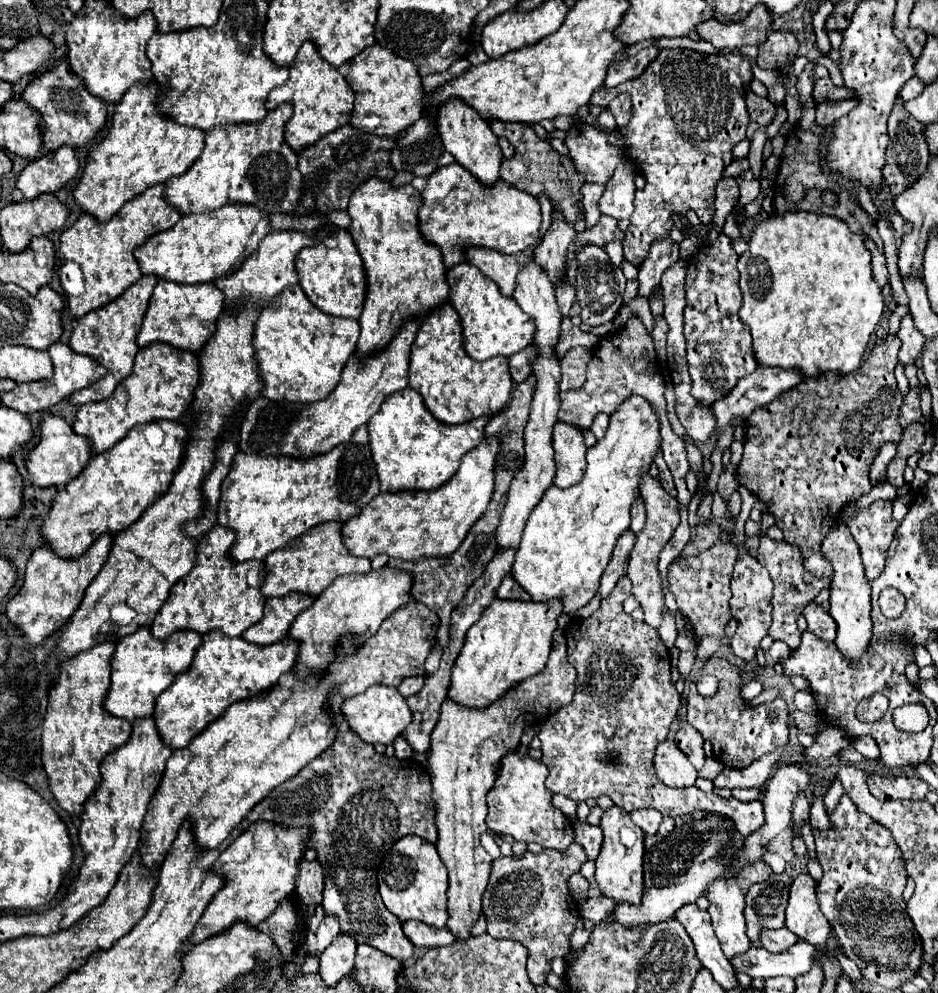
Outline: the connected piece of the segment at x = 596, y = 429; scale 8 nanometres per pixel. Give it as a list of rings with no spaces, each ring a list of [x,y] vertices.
[[[598,414],[598,416],[594,418],[594,424],[592,424],[590,430],[594,432],[596,438],[602,438],[604,432],[606,432],[606,428],[608,428],[608,416],[606,416],[606,414]]]

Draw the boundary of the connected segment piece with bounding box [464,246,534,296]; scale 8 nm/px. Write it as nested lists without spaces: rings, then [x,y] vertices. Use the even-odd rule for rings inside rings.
[[[466,248],[464,256],[466,262],[476,266],[484,276],[494,280],[500,286],[500,292],[504,296],[512,296],[514,286],[516,286],[516,274],[518,274],[518,264],[524,264],[532,258],[534,248],[528,248],[528,252],[520,252],[520,256],[508,256],[498,250],[488,250],[488,248]]]

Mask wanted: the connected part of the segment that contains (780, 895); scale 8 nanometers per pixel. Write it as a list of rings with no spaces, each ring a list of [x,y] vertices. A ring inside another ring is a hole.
[[[774,874],[772,880],[754,884],[746,896],[746,936],[752,948],[760,948],[760,932],[784,926],[784,910],[788,904],[790,876]]]

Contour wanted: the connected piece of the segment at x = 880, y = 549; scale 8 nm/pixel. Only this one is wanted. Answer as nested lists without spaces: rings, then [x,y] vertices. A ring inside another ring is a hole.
[[[876,500],[846,526],[860,546],[866,578],[874,580],[884,570],[888,546],[898,528],[898,522],[892,518],[892,500]]]

